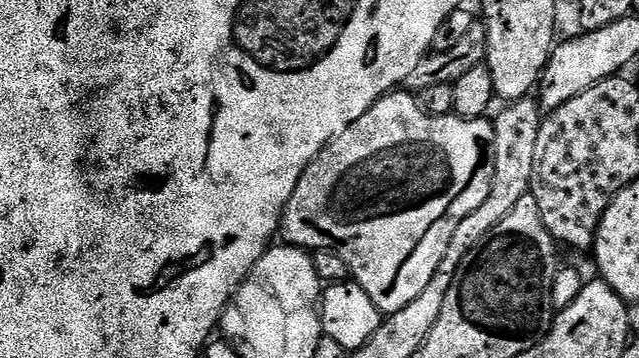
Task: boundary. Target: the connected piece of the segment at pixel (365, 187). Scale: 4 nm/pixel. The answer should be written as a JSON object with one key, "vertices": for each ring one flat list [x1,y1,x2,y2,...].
{"vertices":[[395,89,380,101,376,101,376,105,372,105,372,109,368,109,368,113,364,113,364,117,360,117,360,121,356,121,351,127,344,129,344,133,340,133,334,138,312,160,308,169,304,169,304,173,296,185,296,193,292,193,286,211,282,214,281,234,283,236,286,234,285,242,292,247,309,249,311,252,332,249,336,253,340,253,340,257,350,270,353,282,359,283,364,289,364,293,368,293,368,297,372,297,372,301,380,308,383,316,392,316,412,301,416,301,416,297,420,297,420,293,424,293,424,289,428,289,428,281,432,281,436,269,440,269,440,261,444,261,444,253,448,253,448,245,452,241,460,221,464,221,469,215,476,213,476,209,480,209,480,205,484,205,484,201,492,189,495,153,496,133,494,124,489,118,461,119,456,114,429,115,411,92,405,89]]}

